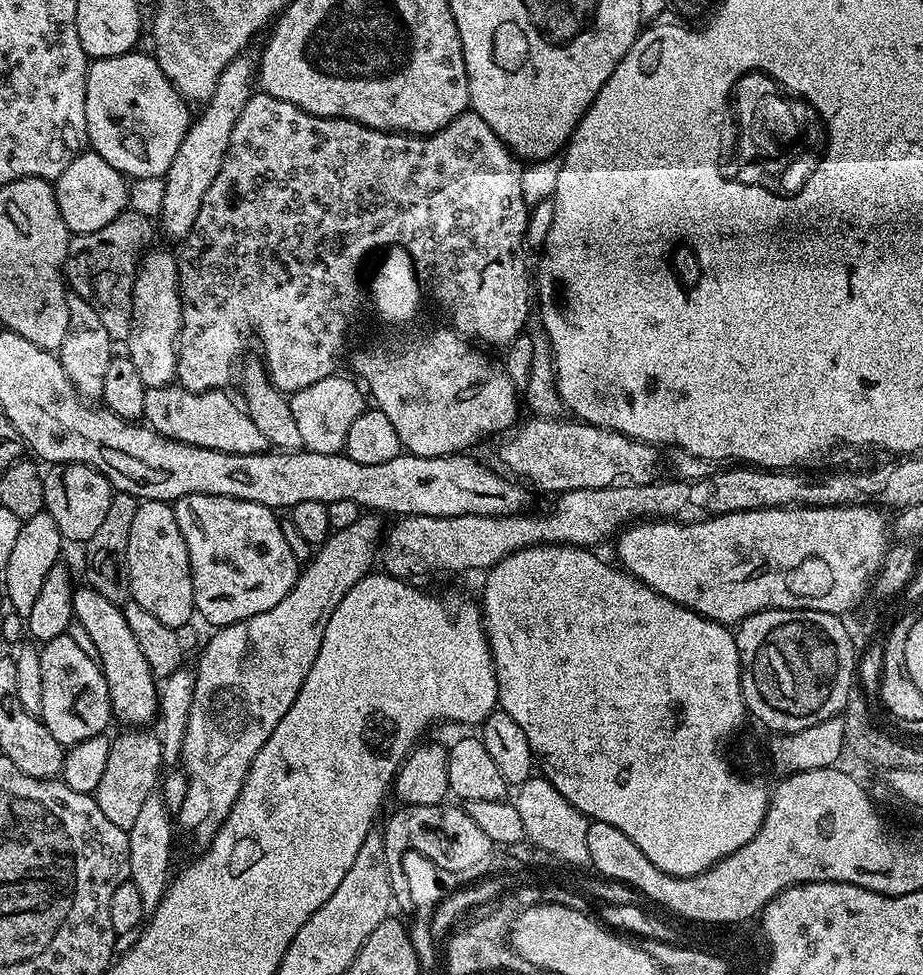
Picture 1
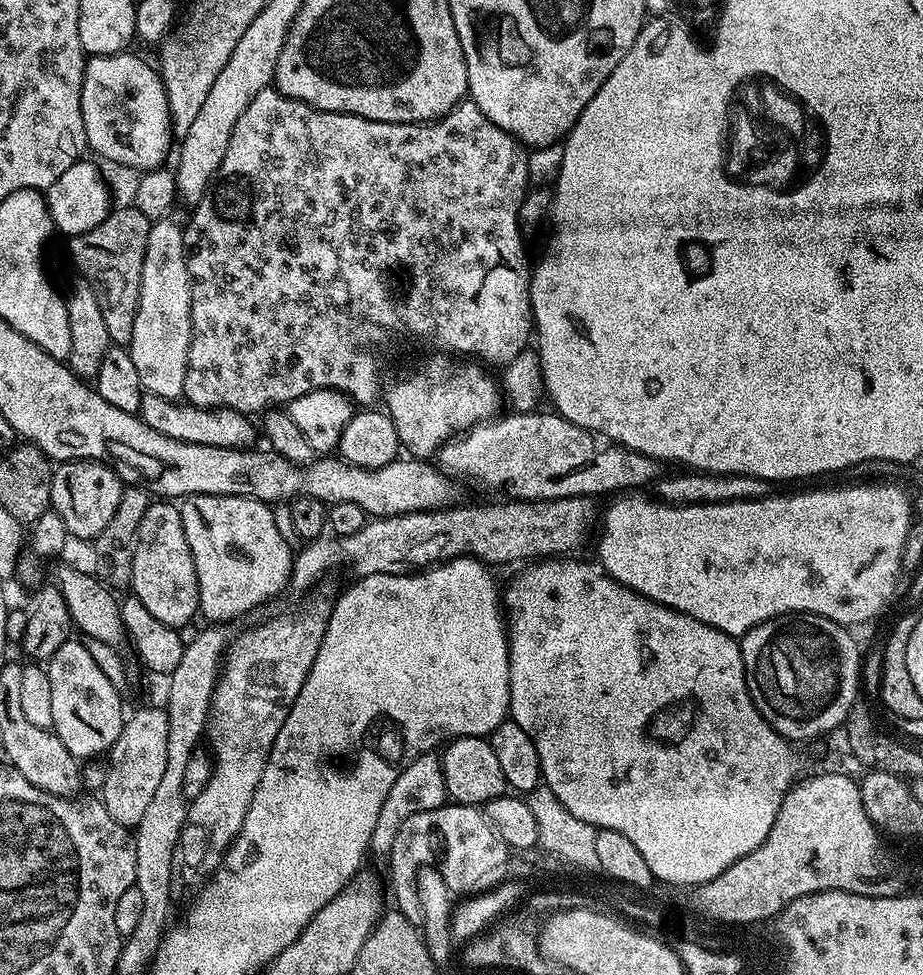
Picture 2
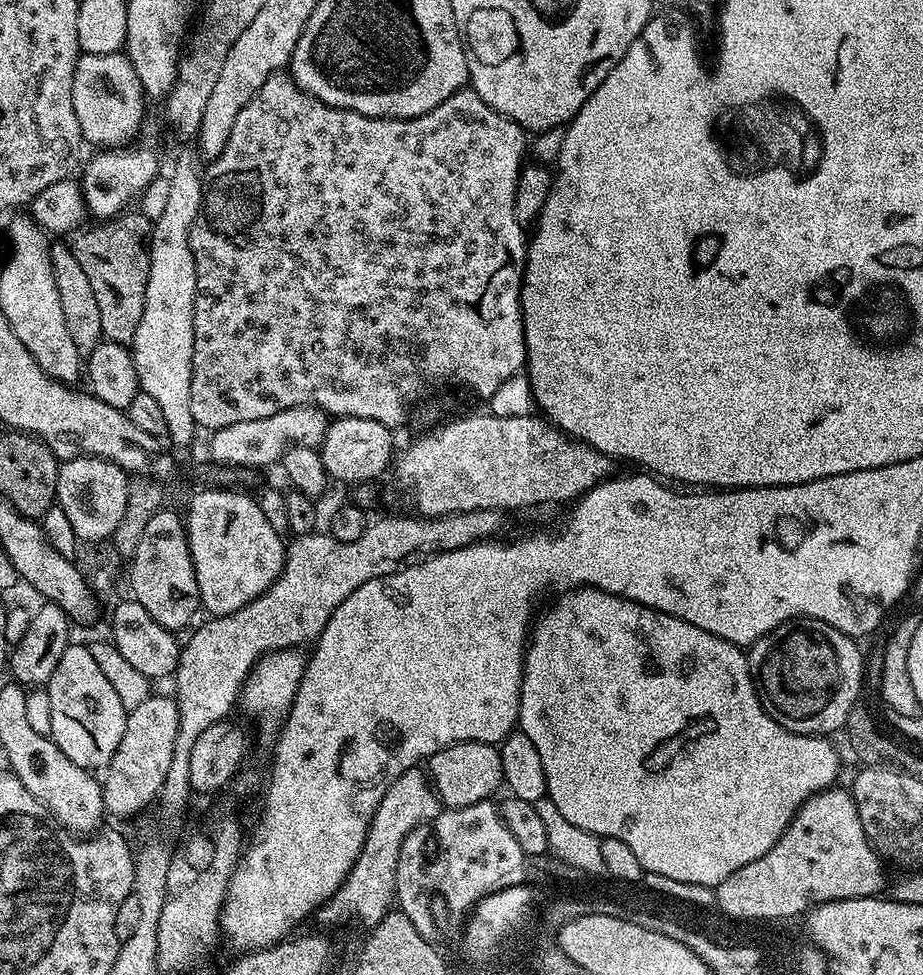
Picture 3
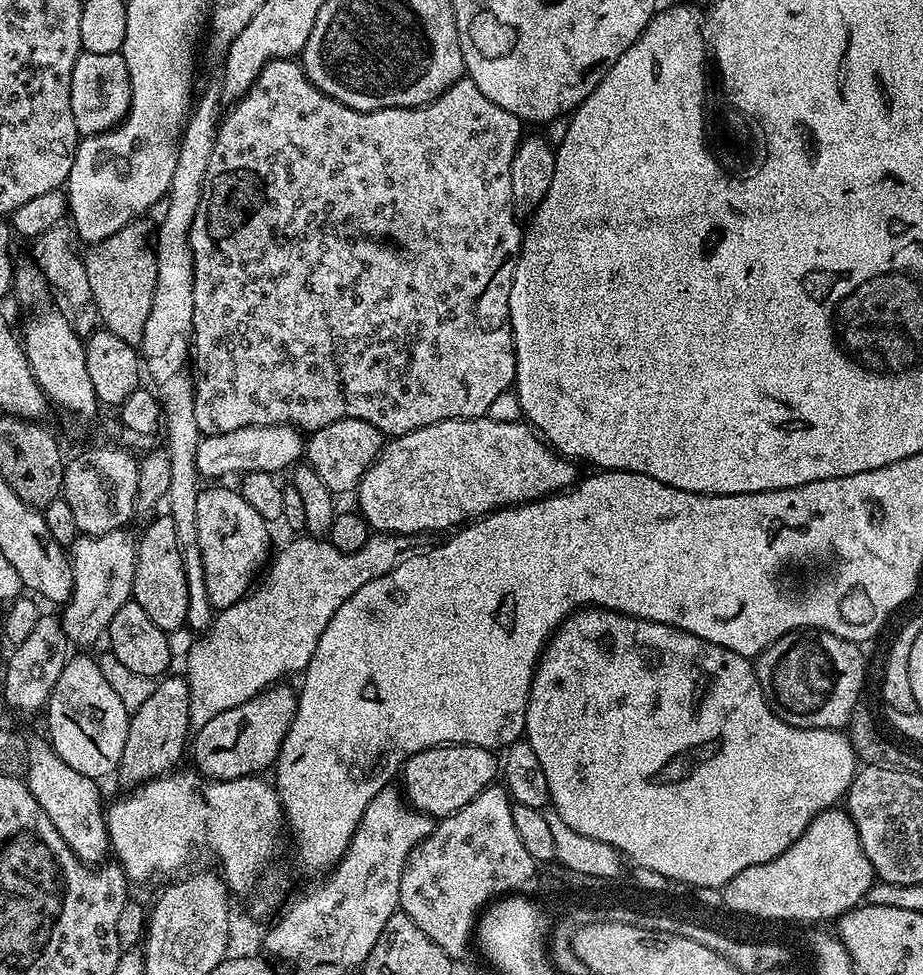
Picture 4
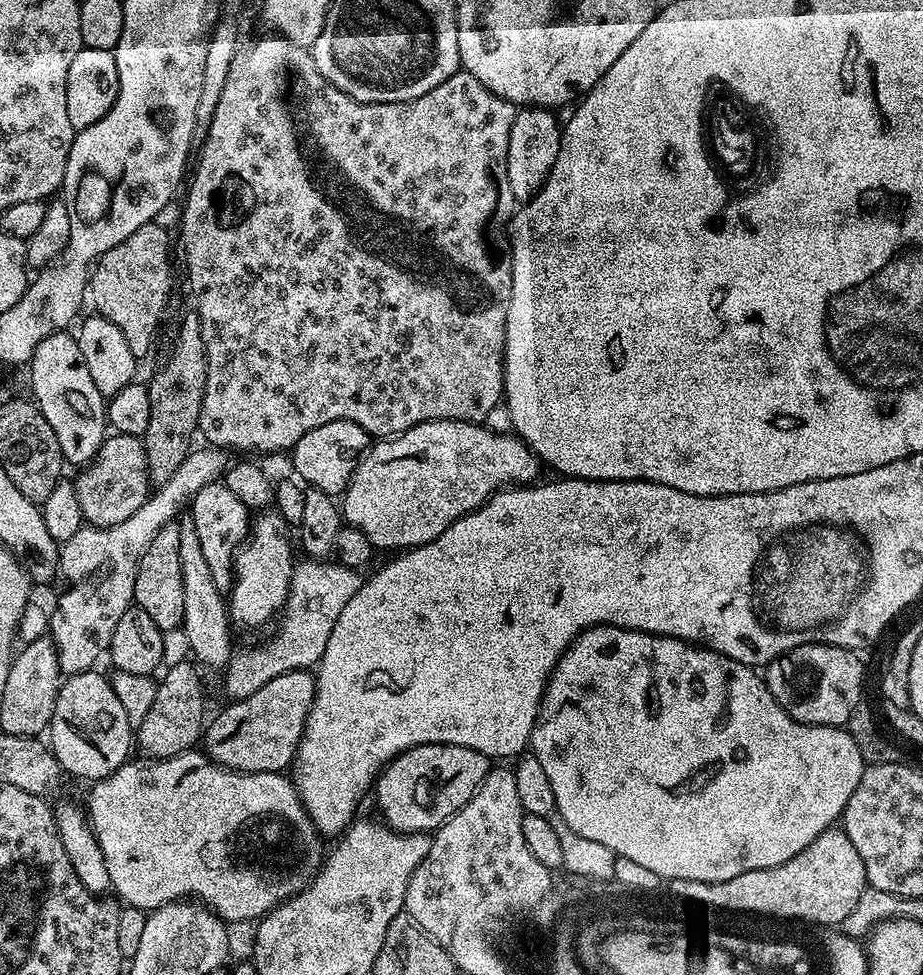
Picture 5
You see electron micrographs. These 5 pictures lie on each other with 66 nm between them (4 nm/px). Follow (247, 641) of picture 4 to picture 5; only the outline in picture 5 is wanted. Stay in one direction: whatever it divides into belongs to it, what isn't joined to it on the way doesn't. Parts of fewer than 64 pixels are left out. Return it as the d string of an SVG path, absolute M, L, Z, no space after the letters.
M304 558L301 561L292 569L288 596L275 621L276 633L265 644L244 648L229 657L223 669L224 692L229 701L254 694L258 686L266 686L266 682L270 682L270 678L278 678L278 674L315 669L326 642L330 640L330 630L334 630L338 614L342 614L346 602L350 602L350 598L354 598L364 585L365 577L357 569L342 563L329 562L324 558Z

